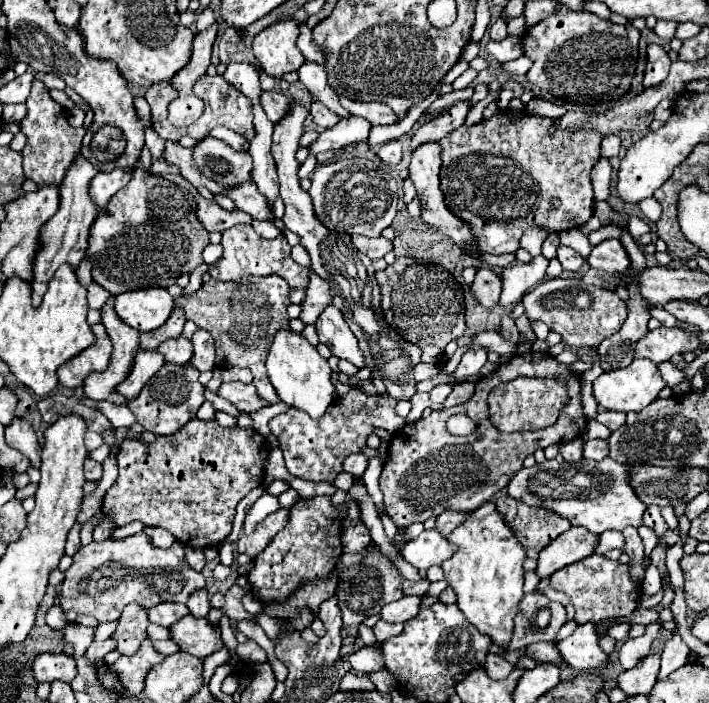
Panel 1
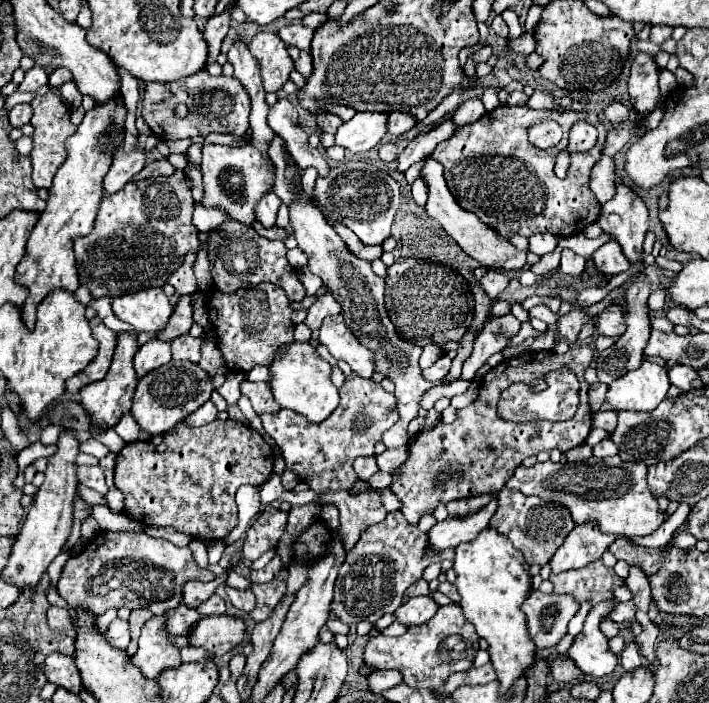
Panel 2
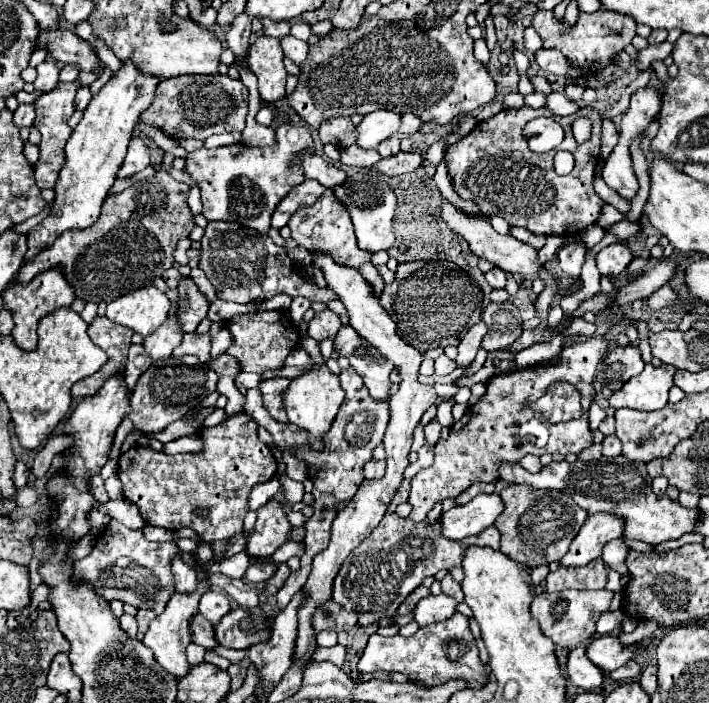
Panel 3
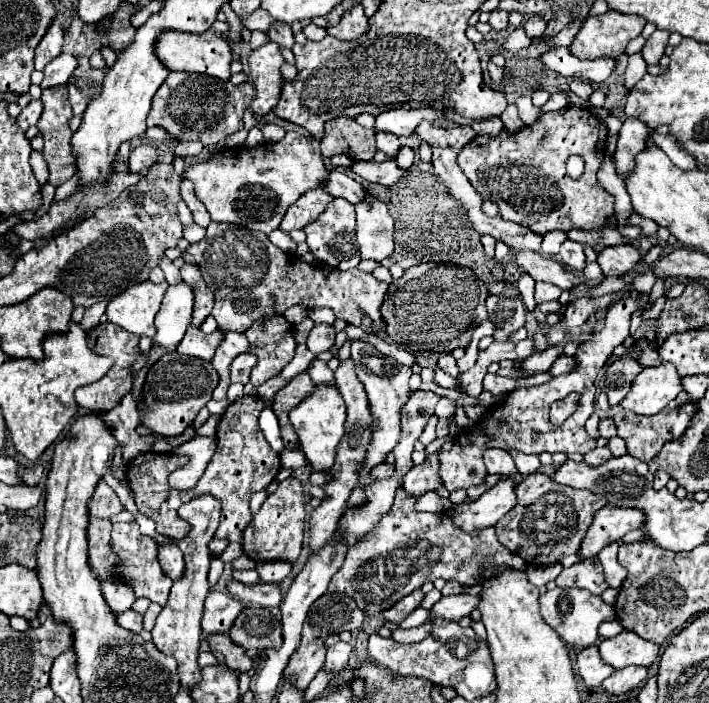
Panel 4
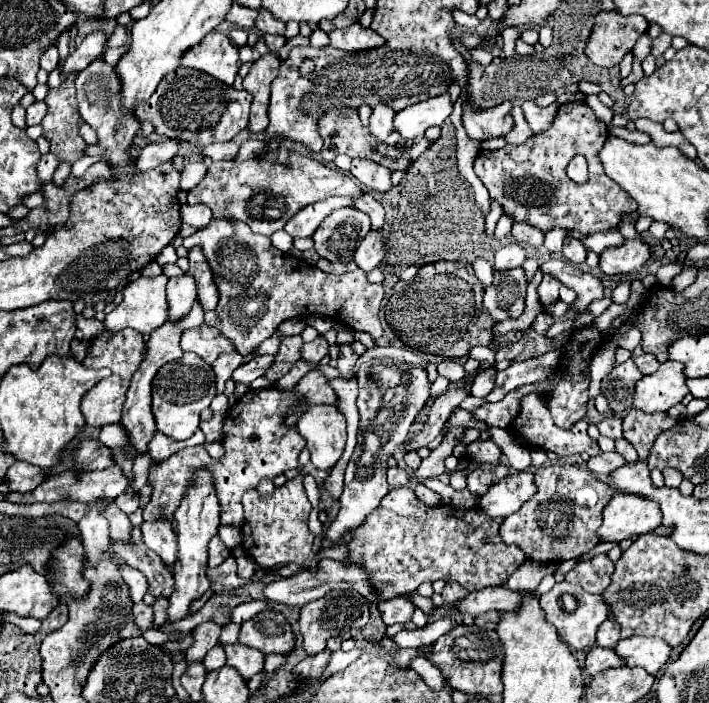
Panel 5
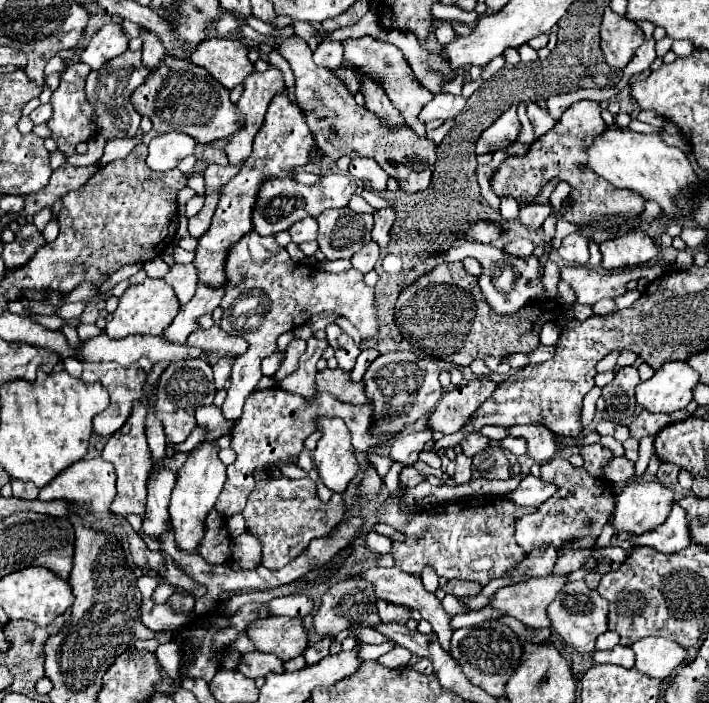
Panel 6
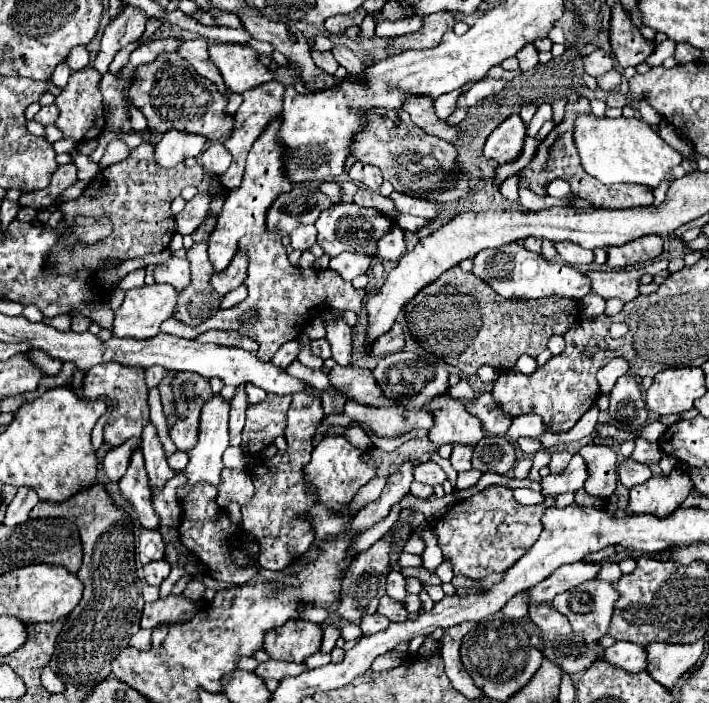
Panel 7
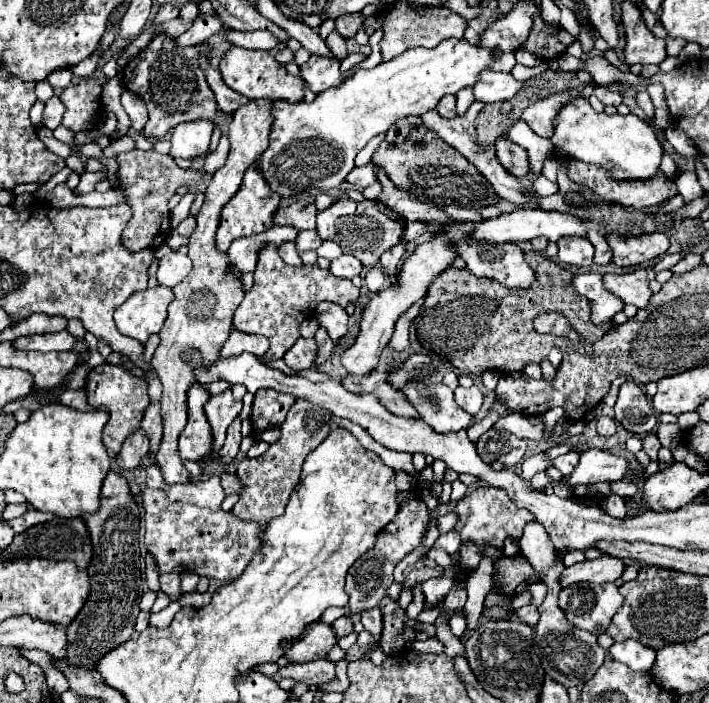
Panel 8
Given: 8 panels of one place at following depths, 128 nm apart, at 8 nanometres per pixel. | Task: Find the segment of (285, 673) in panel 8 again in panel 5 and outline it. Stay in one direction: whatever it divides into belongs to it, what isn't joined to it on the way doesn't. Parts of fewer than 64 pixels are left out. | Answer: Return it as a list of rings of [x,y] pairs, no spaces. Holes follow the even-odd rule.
[[[220,644],[226,650],[228,656],[228,666],[236,668],[246,680],[250,680],[254,674],[258,674],[264,668],[264,654],[242,646],[242,644]]]

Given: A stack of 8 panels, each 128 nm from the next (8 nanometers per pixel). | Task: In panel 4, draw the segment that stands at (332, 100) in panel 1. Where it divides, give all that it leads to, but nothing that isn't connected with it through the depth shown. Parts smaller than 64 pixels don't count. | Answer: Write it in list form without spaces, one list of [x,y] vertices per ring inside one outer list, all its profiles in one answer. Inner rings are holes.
[[[276,22],[276,26],[270,28],[268,38],[270,38],[272,42],[284,46],[284,48],[292,48],[292,46],[294,46],[294,34],[292,34],[292,30],[290,30],[290,26],[286,26],[286,24],[282,24],[282,22]]]

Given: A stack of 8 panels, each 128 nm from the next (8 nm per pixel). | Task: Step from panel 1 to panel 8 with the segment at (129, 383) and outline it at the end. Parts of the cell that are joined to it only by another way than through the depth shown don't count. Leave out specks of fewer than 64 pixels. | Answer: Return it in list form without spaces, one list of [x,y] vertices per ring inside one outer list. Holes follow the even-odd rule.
[[[170,252],[168,256],[164,256],[160,260],[156,278],[158,278],[158,284],[168,286],[168,288],[174,288],[178,282],[184,280],[184,276],[190,270],[192,270],[192,262],[190,262],[188,256],[180,254],[180,252]]]

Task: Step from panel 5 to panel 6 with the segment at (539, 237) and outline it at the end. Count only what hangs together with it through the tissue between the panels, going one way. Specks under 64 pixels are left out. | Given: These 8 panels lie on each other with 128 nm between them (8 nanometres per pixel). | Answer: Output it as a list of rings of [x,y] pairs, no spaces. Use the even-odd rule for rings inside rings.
[[[528,204],[528,206],[522,206],[522,212],[520,212],[520,224],[530,230],[530,232],[538,232],[544,224],[544,220],[550,216],[552,208],[550,204],[548,206],[542,206],[542,204]]]

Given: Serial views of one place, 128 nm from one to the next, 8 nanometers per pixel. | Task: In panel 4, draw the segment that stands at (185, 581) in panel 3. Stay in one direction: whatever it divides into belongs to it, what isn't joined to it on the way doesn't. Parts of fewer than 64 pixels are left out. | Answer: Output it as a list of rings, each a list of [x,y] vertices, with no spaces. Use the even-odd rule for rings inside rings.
[[[170,544],[170,546],[160,546],[160,552],[158,552],[158,560],[160,560],[160,566],[162,570],[172,578],[172,580],[178,580],[182,578],[184,574],[184,558],[182,558],[182,552],[176,544]]]

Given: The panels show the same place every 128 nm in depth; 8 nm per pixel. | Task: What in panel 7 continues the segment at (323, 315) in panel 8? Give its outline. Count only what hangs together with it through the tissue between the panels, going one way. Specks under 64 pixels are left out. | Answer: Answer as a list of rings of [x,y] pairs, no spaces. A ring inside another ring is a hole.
[[[330,320],[326,324],[326,340],[332,346],[332,358],[340,366],[352,362],[352,328],[344,320]]]

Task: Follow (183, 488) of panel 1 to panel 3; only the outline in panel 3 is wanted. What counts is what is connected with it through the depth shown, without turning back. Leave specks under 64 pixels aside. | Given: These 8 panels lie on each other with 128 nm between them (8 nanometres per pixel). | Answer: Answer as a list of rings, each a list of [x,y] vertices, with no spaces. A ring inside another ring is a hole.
[[[238,414],[218,426],[202,428],[198,432],[204,444],[200,452],[168,456],[150,446],[132,446],[118,460],[124,498],[138,506],[146,524],[168,530],[188,526],[208,544],[236,536],[242,532],[250,488],[270,480],[278,466],[270,448],[258,440],[256,428],[250,416]],[[198,510],[206,510],[206,514],[198,514]]]

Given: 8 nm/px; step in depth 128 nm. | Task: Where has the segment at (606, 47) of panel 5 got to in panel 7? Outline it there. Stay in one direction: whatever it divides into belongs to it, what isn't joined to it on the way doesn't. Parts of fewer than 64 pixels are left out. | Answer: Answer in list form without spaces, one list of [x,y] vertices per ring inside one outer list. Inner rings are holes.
[[[620,2],[612,6],[612,16],[610,16],[610,46],[614,52],[616,62],[622,68],[628,66],[638,66],[644,62],[652,50],[654,42],[648,42],[636,26],[632,26],[628,14],[622,10]]]

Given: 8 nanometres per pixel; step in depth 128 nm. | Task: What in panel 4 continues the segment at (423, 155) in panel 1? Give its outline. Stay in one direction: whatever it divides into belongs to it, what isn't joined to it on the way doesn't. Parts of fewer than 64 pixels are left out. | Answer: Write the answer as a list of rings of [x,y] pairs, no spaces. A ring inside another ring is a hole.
[[[510,248],[514,258],[512,262],[524,270],[526,274],[530,274],[536,282],[550,282],[556,284],[560,290],[572,290],[580,284],[580,278],[568,270],[566,266],[558,264],[552,258],[542,258],[538,252],[530,252],[530,250],[514,250]]]

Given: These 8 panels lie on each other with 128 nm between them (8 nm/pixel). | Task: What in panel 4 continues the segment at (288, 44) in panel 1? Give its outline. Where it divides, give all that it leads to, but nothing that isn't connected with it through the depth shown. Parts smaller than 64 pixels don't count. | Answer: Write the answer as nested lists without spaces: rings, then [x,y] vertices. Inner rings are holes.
[[[266,42],[264,46],[252,50],[248,58],[248,74],[256,88],[256,100],[252,102],[252,110],[258,116],[266,116],[276,104],[282,94],[282,72],[280,66],[284,58],[280,54],[280,46],[274,42]]]

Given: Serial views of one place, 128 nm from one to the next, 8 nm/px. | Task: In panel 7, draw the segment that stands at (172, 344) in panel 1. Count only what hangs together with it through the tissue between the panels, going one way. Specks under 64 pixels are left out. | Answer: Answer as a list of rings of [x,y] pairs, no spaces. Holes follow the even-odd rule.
[[[208,330],[204,334],[200,334],[196,338],[198,342],[206,344],[206,342],[212,342],[212,344],[218,344],[218,346],[234,346],[234,348],[244,348],[252,354],[256,354],[258,350],[258,342],[254,342],[252,338],[244,338],[240,334],[234,334],[234,332],[224,332],[224,330]]]

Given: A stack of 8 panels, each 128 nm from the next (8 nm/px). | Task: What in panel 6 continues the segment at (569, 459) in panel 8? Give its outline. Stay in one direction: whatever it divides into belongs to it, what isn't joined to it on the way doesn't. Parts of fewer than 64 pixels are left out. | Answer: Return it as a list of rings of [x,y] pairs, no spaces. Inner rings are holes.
[[[554,458],[542,464],[540,472],[542,472],[540,474],[542,480],[554,482],[558,490],[552,498],[542,502],[542,506],[538,506],[536,512],[516,522],[514,540],[524,548],[524,552],[530,552],[534,548],[546,548],[546,546],[558,546],[558,556],[578,550],[590,550],[610,518],[610,510],[614,510],[612,486],[602,478],[590,478],[586,474],[586,468],[576,468],[562,458]],[[586,522],[590,522],[590,528],[586,528]],[[566,536],[574,536],[574,540],[564,542]]]

